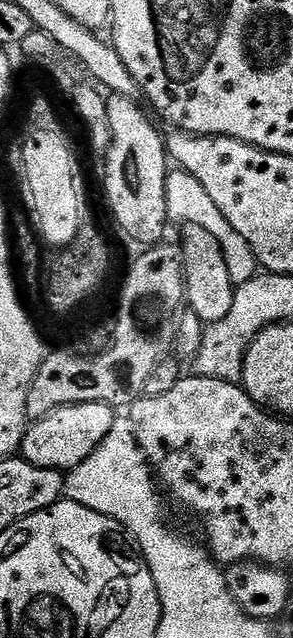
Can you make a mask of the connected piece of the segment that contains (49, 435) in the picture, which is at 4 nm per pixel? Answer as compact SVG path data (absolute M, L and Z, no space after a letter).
M76 403L55 409L47 417L34 419L25 428L21 442L20 458L43 469L55 469L62 473L75 470L87 457L95 453L100 443L106 442L113 431L114 408L106 403Z

